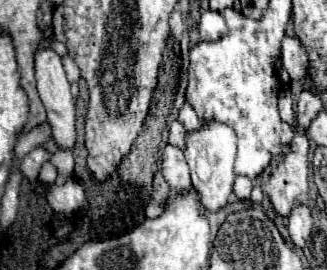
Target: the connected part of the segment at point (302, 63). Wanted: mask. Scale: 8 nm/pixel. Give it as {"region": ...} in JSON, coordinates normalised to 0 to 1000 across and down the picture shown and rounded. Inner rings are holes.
{"region":[[[869,141],[862,148],[862,244],[887,274],[887,296],[917,296],[942,274],[942,237],[936,237],[936,185],[911,156],[911,141]]]}

